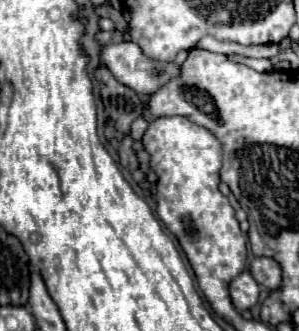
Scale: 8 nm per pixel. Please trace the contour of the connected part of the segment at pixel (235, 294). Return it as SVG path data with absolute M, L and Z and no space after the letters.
M243 270L239 276L235 276L229 284L231 302L237 310L249 310L257 304L259 298L259 284L253 280L249 270Z

